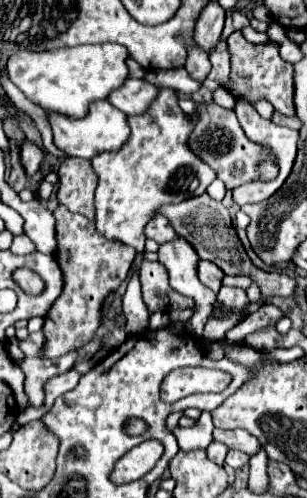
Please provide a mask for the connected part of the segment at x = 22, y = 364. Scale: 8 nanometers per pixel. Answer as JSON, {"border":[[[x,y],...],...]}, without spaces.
{"border":[[[68,351],[68,355],[62,355],[58,359],[42,359],[42,357],[24,357],[16,361],[16,365],[26,375],[24,379],[24,391],[30,399],[32,407],[42,407],[44,403],[44,383],[60,373],[66,373],[76,363],[80,351]]]}

